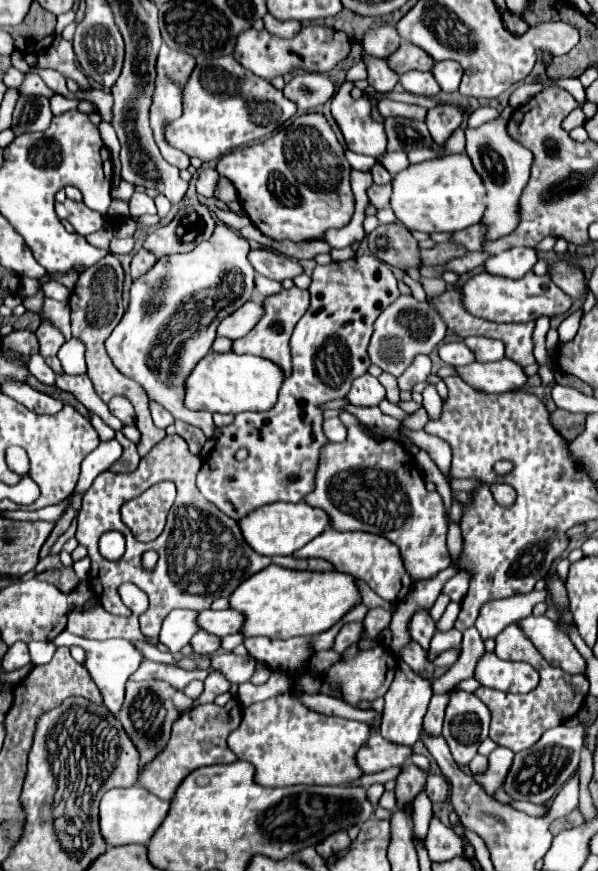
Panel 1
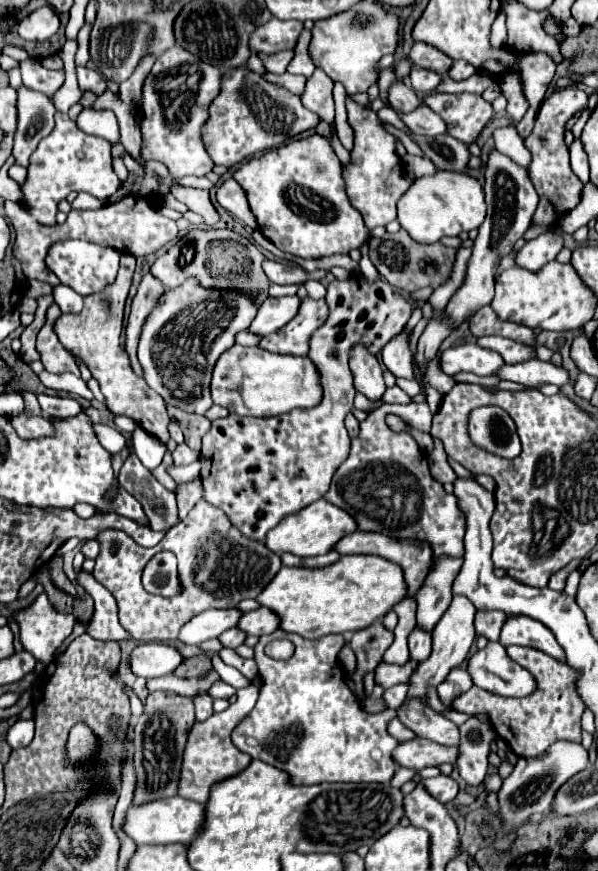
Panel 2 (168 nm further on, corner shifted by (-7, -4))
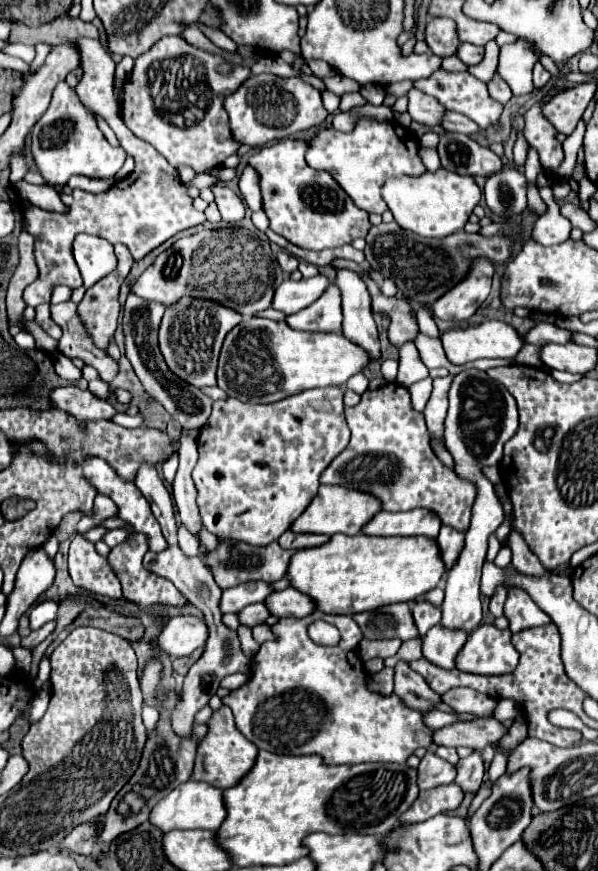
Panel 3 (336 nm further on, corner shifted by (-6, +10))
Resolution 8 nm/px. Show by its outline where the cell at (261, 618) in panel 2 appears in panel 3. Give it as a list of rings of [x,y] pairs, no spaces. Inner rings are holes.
[[[294,587],[272,593],[266,599],[266,605],[270,613],[278,617],[306,617],[316,611],[316,603]]]

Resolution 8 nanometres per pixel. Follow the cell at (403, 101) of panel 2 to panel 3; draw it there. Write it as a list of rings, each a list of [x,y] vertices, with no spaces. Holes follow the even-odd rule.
[[[412,87],[408,91],[408,113],[414,121],[418,121],[422,125],[440,127],[446,109],[440,105],[438,99],[434,99],[434,97]]]

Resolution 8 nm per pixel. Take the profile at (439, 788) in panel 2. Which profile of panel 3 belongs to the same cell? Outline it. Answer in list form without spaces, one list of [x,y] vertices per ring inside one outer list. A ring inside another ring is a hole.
[[[426,753],[418,767],[418,785],[420,789],[434,789],[434,785],[452,783],[456,777],[456,767],[440,759],[434,753]]]

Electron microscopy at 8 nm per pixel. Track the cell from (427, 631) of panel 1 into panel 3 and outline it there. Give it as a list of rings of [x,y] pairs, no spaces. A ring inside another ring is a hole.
[[[442,525],[438,535],[438,545],[442,549],[442,559],[446,561],[446,567],[450,567],[458,559],[458,551],[462,551],[462,537],[464,535],[458,529]]]

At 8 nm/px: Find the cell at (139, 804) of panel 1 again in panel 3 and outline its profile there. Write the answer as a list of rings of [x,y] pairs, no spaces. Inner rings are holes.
[[[188,781],[174,789],[168,797],[164,797],[156,807],[154,813],[150,815],[150,823],[158,825],[164,833],[172,829],[210,829],[218,831],[222,821],[226,819],[226,807],[224,807],[224,797],[222,789],[208,785],[204,781]]]

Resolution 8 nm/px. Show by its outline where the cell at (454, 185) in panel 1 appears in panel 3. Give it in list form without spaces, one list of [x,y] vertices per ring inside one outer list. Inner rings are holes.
[[[438,169],[434,173],[426,171],[420,177],[398,175],[388,179],[382,185],[382,199],[394,215],[394,221],[412,233],[422,237],[448,237],[450,233],[462,231],[470,213],[480,203],[480,189],[472,177],[462,177],[458,173],[450,173],[446,169]]]

